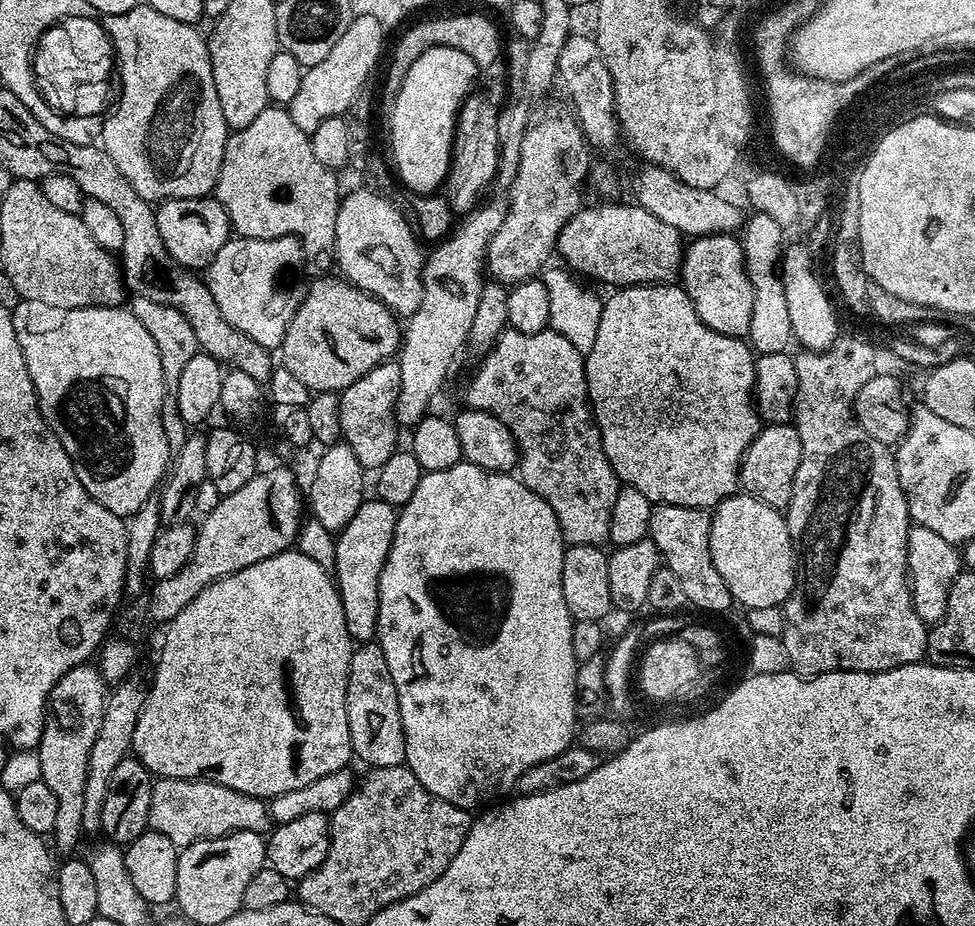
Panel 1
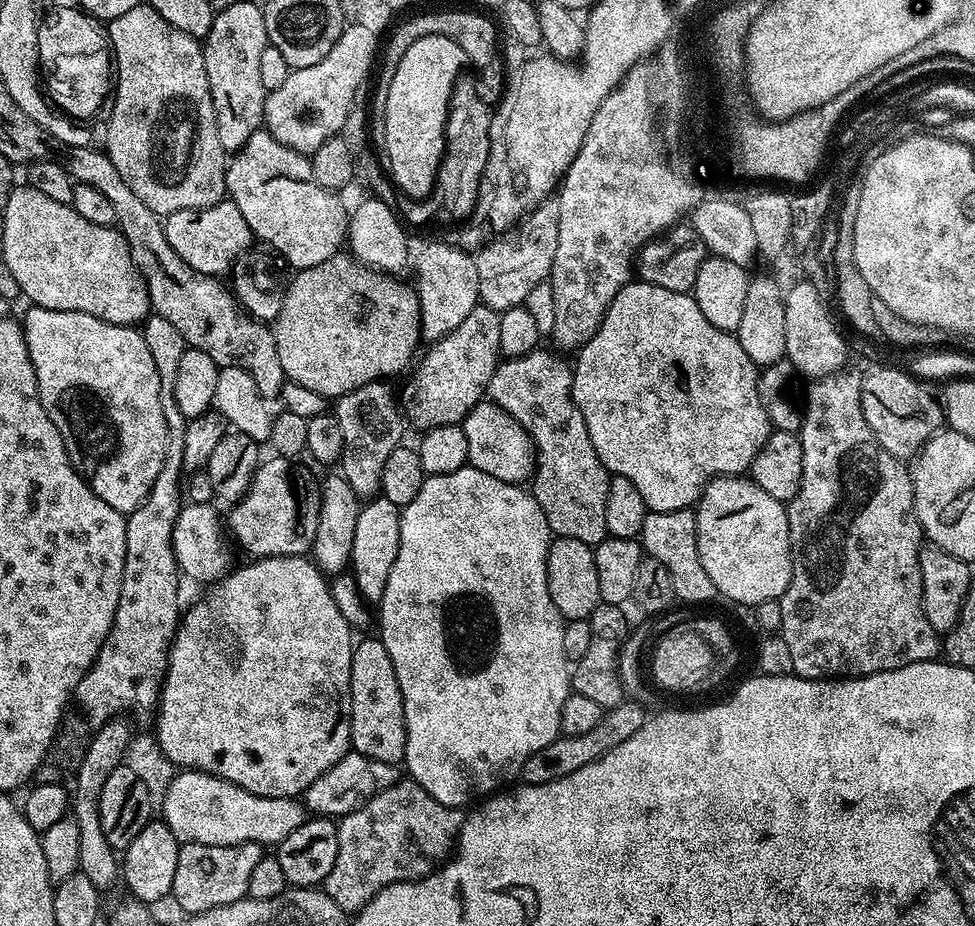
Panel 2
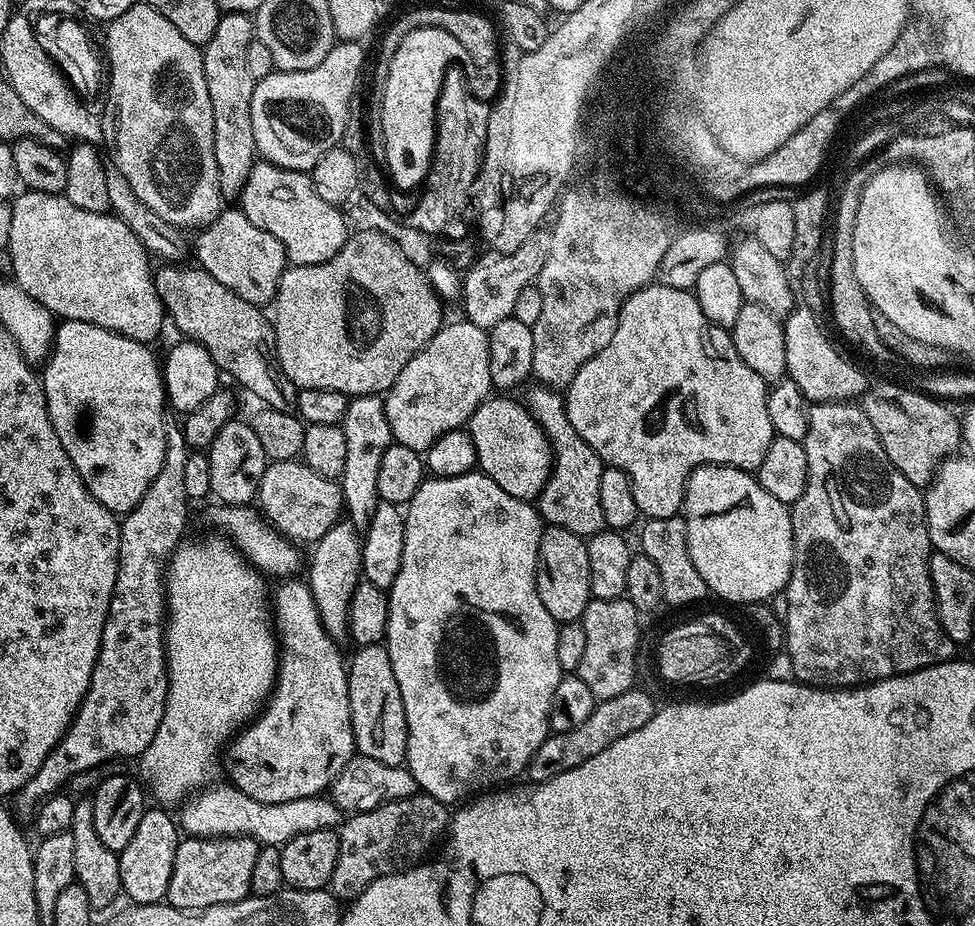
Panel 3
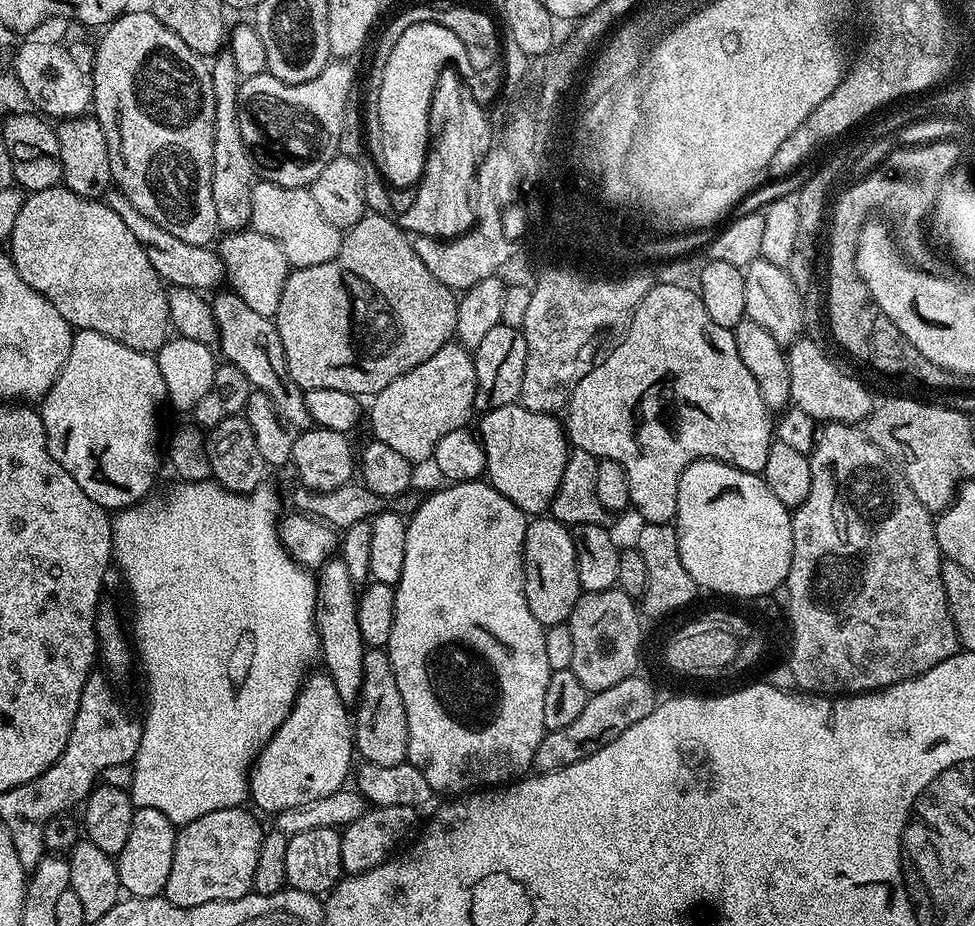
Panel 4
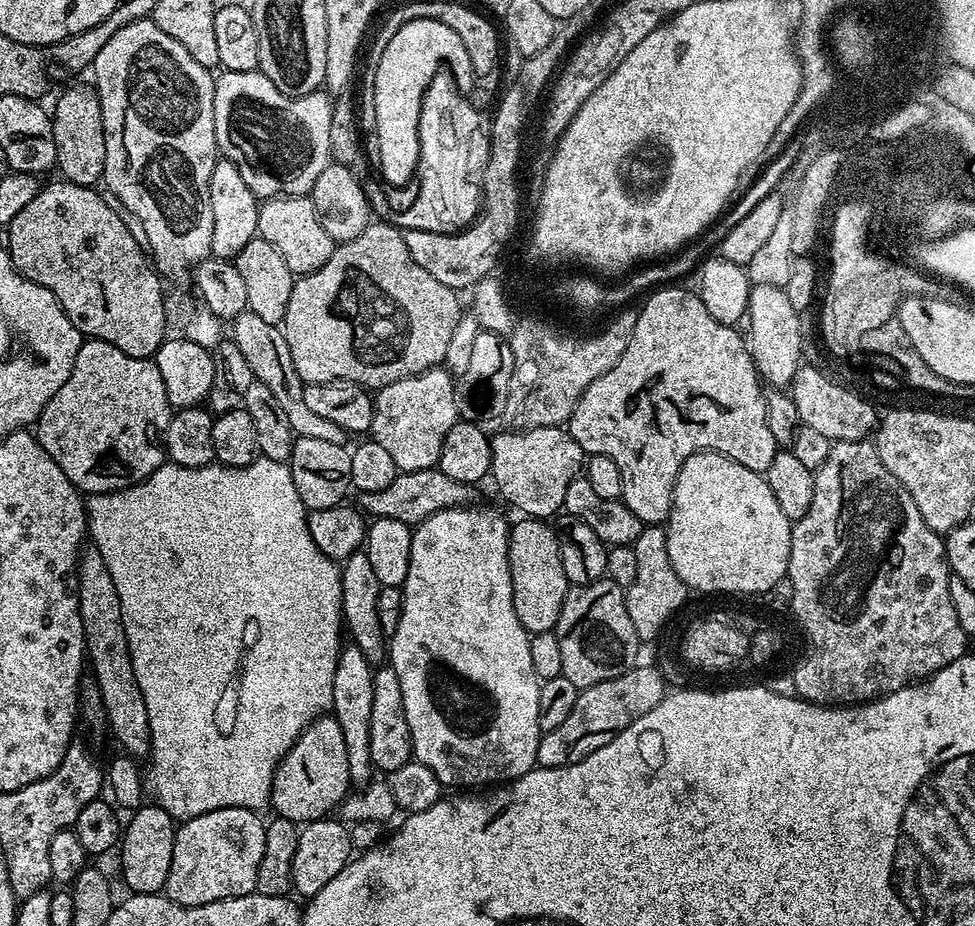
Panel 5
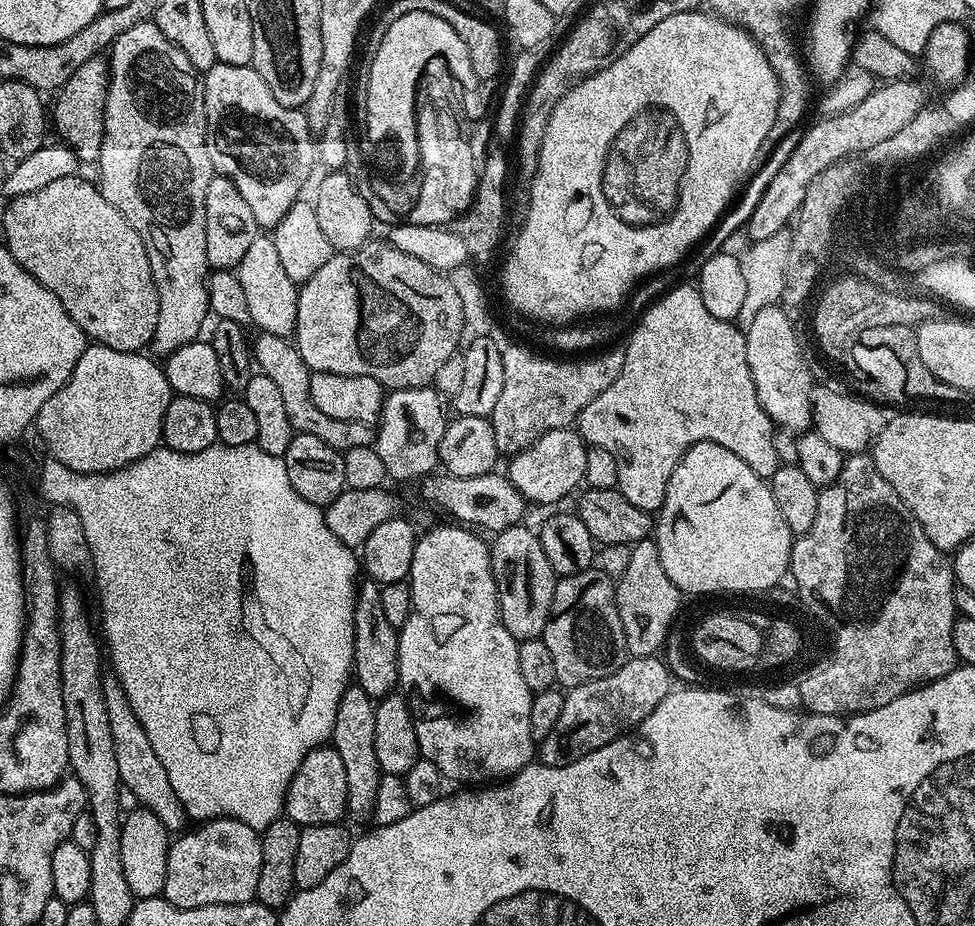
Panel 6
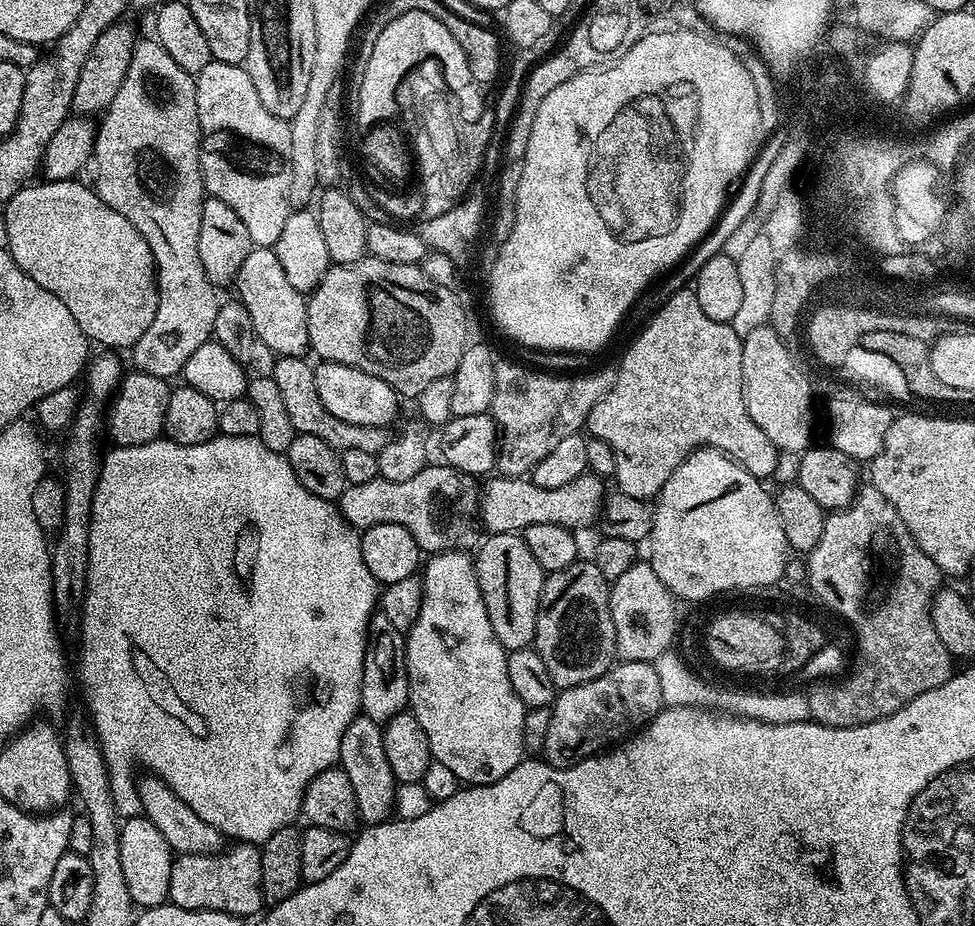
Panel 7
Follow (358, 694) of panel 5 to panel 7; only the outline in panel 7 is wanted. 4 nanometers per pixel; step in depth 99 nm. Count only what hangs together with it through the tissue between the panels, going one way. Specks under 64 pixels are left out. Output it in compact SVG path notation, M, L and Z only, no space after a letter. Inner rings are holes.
M357 714L346 726L346 734L342 734L340 747L339 767L343 768L346 778L350 778L350 786L354 790L354 802L358 802L358 814L365 825L382 824L393 815L396 806L396 789L398 787L394 778L394 770L390 770L390 762L386 762L386 746L382 746L384 729L375 724L372 719L363 714Z

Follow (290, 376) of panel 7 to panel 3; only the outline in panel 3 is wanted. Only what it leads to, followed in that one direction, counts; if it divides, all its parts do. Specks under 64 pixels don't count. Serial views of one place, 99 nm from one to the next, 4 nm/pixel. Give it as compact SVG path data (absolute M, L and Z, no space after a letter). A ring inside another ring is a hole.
M160 266L155 269L156 292L164 301L167 315L189 340L196 340L214 358L221 373L233 376L246 391L260 399L261 405L292 412L297 386L286 378L276 357L276 334L273 325L257 305L238 298L222 282L199 266Z

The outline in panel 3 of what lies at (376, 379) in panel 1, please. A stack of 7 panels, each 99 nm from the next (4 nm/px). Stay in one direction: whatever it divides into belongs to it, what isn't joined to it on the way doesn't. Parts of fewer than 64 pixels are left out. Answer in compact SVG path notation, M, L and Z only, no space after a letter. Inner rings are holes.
M384 396L351 397L342 427L346 434L346 466L342 466L338 483L344 495L347 519L358 530L363 530L370 526L370 518L374 518L374 510L378 510L382 502L378 494L378 469L382 454L394 443L390 422L386 422Z

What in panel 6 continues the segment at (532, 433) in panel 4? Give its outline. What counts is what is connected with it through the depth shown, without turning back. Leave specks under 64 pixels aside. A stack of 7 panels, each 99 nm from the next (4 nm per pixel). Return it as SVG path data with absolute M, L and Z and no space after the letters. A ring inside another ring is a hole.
M575 427L550 430L526 450L516 453L507 461L506 475L511 484L524 495L529 505L556 504L584 484L588 450L589 445L584 443Z

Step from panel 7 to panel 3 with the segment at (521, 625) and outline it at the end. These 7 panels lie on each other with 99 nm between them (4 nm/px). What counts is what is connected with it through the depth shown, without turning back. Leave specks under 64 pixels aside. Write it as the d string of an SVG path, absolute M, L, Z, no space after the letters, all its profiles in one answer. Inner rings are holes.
M545 527L540 534L538 546L538 566L536 567L536 585L538 586L538 598L542 598L542 606L550 610L550 614L558 622L576 622L581 619L592 599L590 590L590 566L588 565L588 545L585 537L578 534L570 534L570 530Z

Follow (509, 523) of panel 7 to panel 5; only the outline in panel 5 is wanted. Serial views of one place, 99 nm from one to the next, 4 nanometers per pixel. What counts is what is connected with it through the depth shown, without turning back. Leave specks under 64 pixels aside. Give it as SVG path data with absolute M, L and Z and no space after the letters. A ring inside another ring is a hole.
M439 467L413 472L400 472L390 486L382 490L359 493L358 507L361 512L372 518L398 518L398 522L406 522L410 526L421 524L428 516L438 514L447 508L459 508L467 505L474 492L473 485L454 482L454 478L446 478Z

